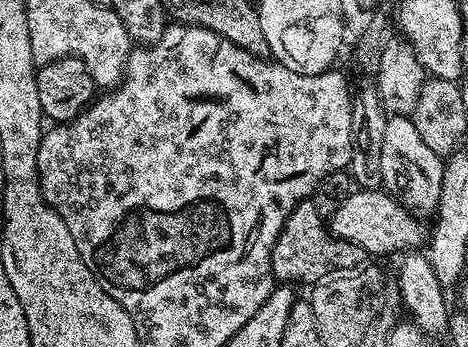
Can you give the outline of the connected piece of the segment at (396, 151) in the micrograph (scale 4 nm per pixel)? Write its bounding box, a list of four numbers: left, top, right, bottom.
[381,115,443,214]

